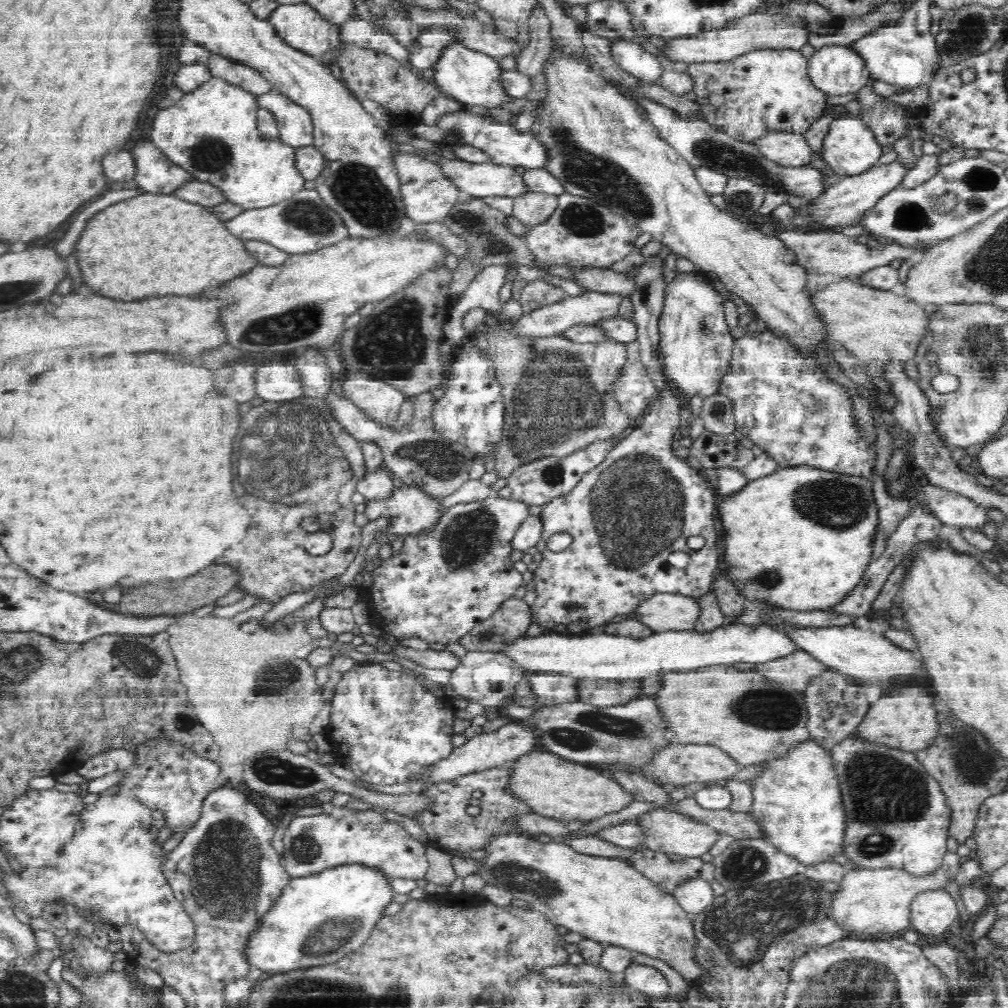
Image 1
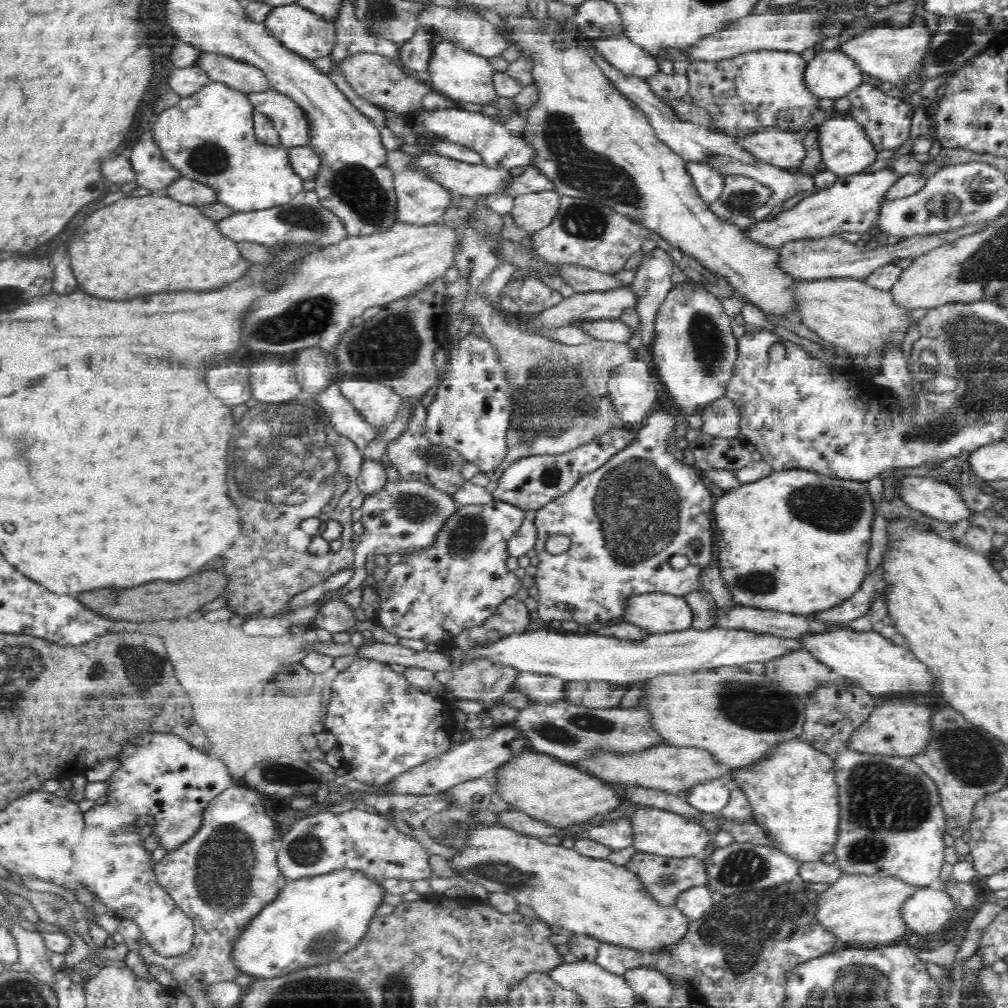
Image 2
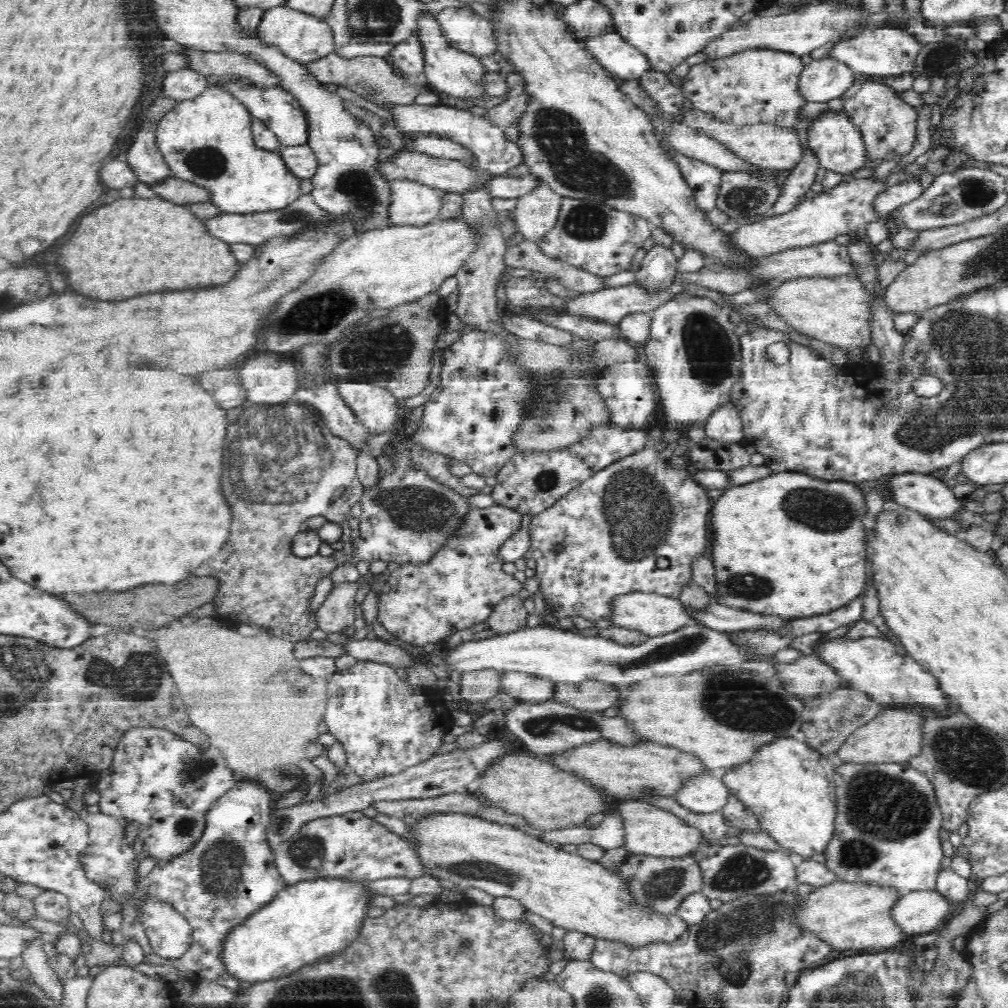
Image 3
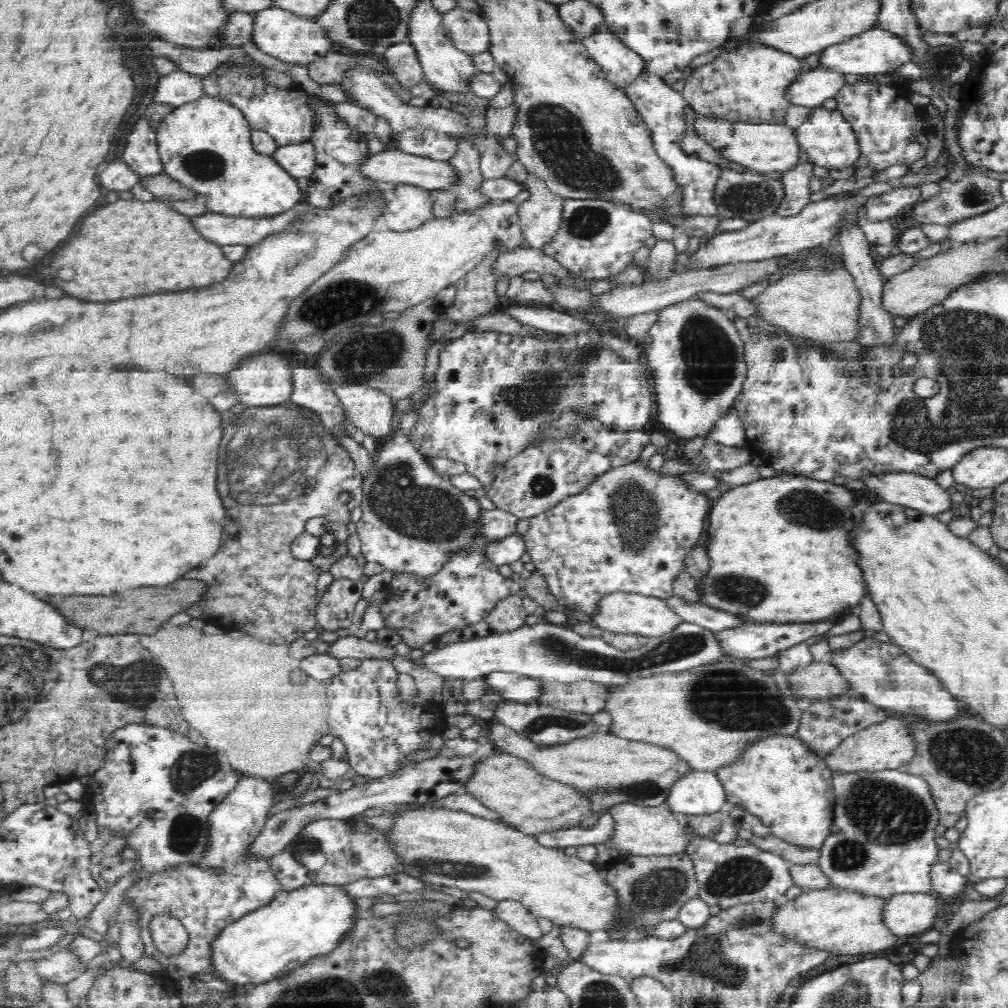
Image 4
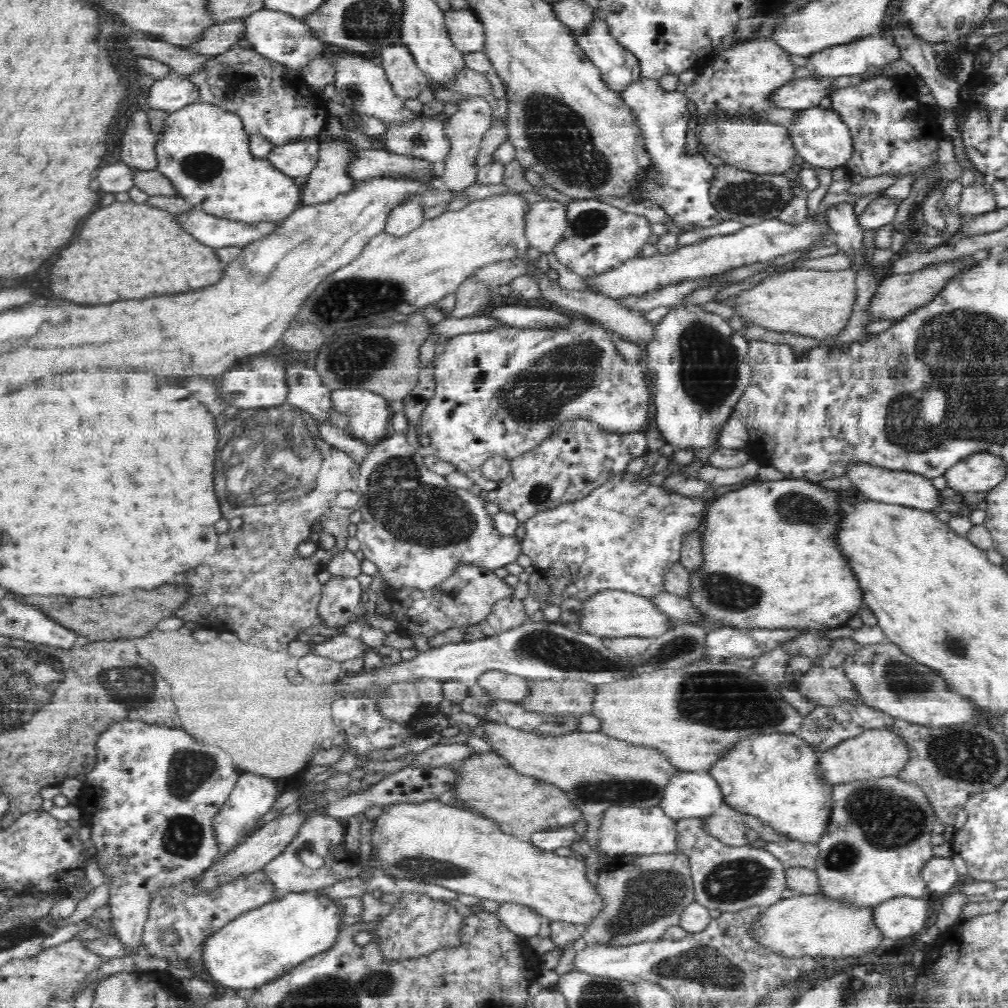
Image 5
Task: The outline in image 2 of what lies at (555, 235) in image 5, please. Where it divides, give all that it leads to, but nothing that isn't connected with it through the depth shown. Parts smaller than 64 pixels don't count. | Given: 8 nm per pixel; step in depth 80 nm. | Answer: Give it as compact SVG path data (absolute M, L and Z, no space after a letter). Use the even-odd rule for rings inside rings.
M554 191L518 194L514 197L511 216L516 224L524 228L528 234L550 224L558 212L561 195Z

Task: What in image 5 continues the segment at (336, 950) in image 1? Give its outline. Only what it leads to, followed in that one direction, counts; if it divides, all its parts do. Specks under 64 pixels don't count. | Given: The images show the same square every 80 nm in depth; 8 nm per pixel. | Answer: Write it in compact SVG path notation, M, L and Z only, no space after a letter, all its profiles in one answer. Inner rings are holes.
M325 890L290 892L280 898L275 898L261 908L246 912L245 915L226 924L226 927L223 927L217 934L210 936L205 944L205 969L227 991L256 989L277 980L292 971L294 967L304 963L305 960L329 951L336 944L341 932L346 928L342 928L345 913L340 899L334 898Z

